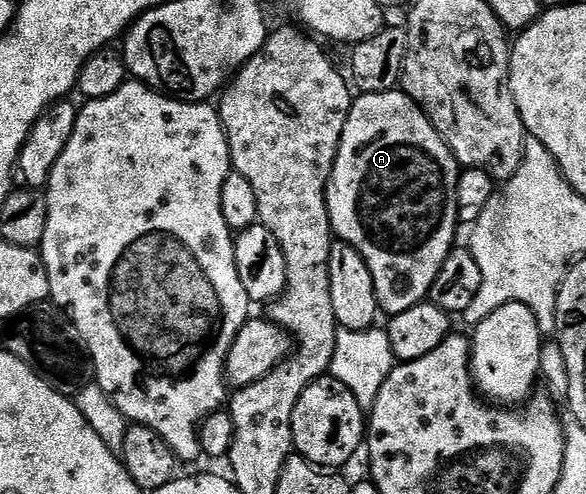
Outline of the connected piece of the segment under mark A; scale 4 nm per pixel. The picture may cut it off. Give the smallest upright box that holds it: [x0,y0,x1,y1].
[329,92,461,314]

